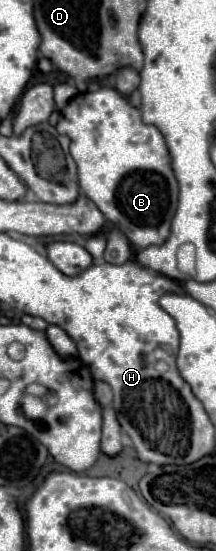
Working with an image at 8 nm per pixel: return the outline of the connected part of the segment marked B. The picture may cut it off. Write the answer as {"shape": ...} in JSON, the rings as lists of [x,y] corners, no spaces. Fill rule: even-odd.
{"shape":[[[101,87],[97,91],[79,93],[77,97],[73,97],[61,111],[57,129],[71,139],[71,155],[77,163],[81,193],[87,193],[87,197],[95,201],[107,221],[117,225],[139,249],[145,249],[149,245],[161,245],[169,237],[169,227],[177,209],[179,191],[177,179],[169,165],[163,135],[153,125],[145,125],[141,119],[141,111],[111,87]]]}

